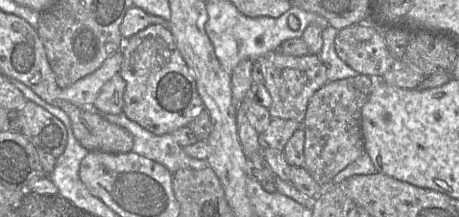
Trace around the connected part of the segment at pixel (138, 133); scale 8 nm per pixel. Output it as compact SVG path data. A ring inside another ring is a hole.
M123 112L119 114L97 113L107 121L130 132L133 137L132 152L162 164L172 174L180 169L200 170L209 167L207 159L200 160L186 154L171 134L155 135L128 119Z

